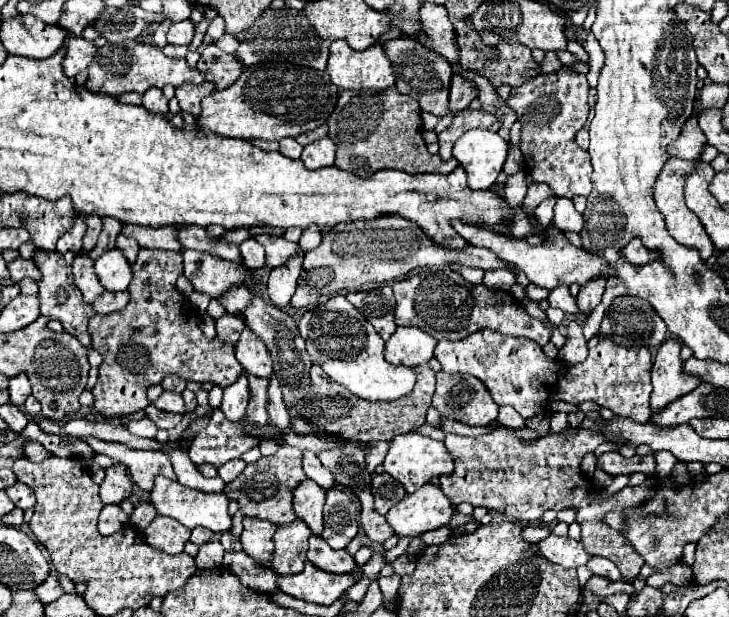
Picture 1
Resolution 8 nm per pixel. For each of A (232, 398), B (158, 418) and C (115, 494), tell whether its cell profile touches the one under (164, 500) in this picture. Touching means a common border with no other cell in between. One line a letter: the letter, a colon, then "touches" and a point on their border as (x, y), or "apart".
A: apart
B: apart
C: apart

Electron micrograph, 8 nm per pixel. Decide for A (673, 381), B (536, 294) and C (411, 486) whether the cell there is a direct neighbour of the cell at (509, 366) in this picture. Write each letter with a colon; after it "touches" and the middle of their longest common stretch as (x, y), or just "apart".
A: touches (651, 386)
B: apart
C: apart

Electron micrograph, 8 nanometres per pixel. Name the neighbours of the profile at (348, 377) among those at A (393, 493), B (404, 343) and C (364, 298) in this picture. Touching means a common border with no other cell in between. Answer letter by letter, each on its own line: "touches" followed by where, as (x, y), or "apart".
A: apart
B: touches (392, 363)
C: touches (365, 318)

